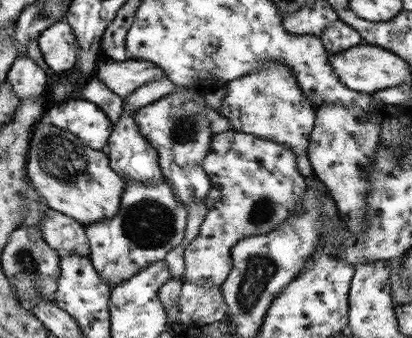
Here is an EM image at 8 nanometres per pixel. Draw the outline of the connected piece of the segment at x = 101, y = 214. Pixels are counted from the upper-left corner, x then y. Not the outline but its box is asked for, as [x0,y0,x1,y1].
[27,119,126,226]

